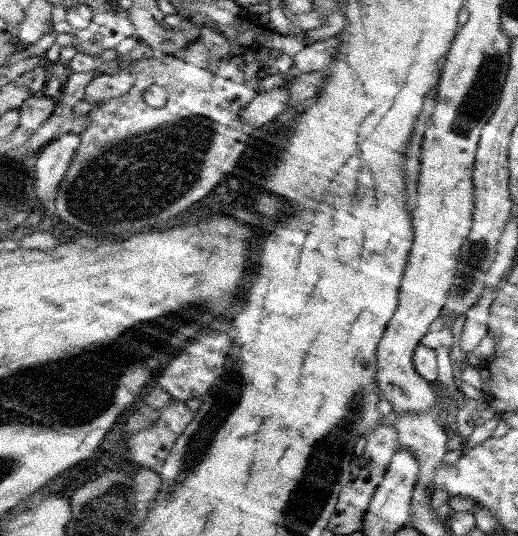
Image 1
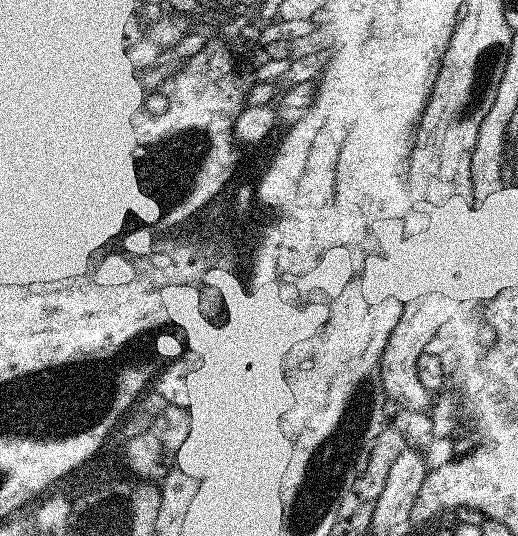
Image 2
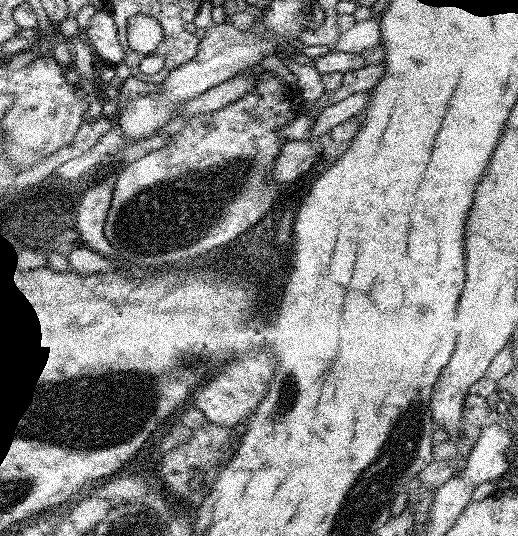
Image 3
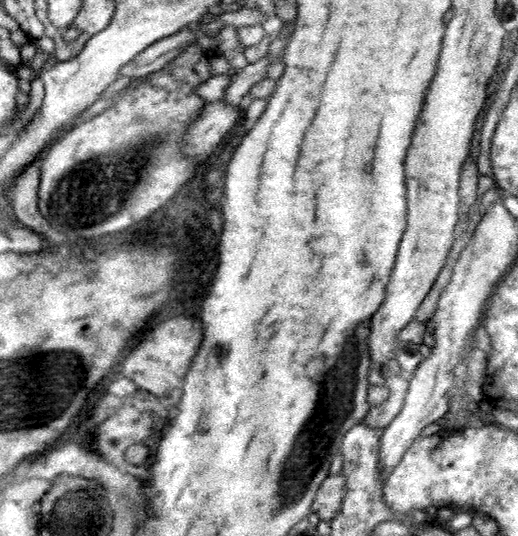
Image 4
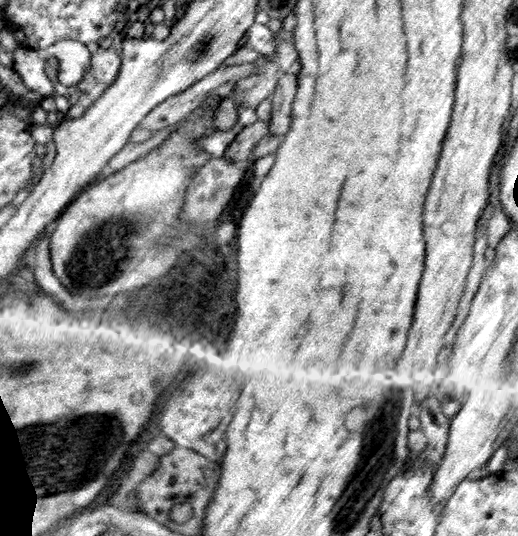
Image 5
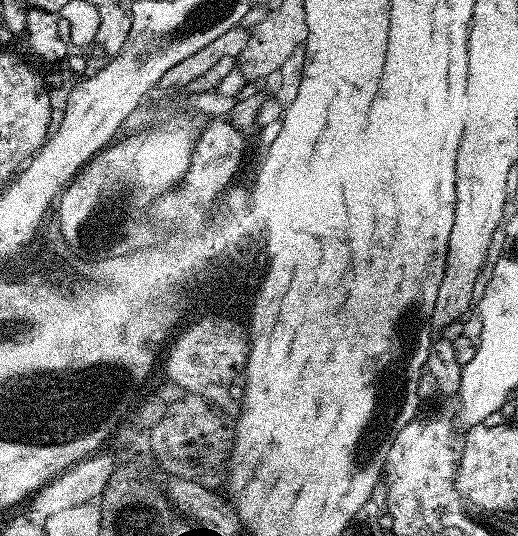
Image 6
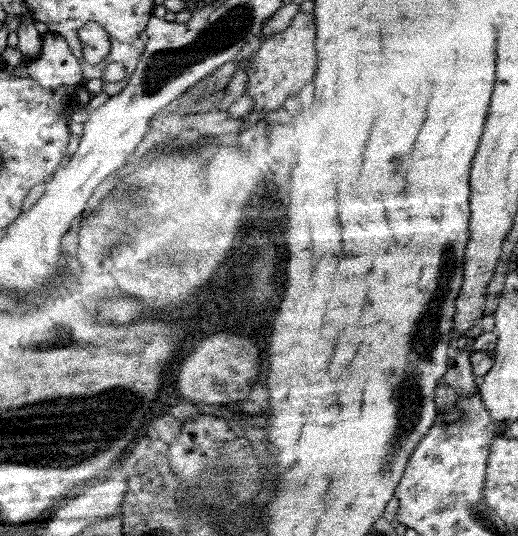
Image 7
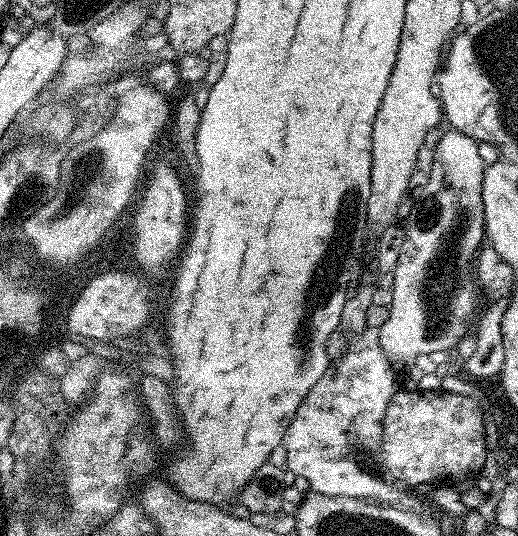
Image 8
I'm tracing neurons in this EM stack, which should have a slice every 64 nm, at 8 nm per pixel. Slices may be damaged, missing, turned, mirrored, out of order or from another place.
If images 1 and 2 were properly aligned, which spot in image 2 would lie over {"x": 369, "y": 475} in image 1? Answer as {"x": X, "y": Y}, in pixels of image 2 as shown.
{"x": 372, "y": 482}

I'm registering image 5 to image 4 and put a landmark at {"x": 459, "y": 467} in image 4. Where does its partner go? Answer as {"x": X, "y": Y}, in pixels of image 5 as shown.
{"x": 504, "y": 513}

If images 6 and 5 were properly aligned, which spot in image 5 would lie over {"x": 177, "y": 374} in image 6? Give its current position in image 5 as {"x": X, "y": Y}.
{"x": 164, "y": 425}

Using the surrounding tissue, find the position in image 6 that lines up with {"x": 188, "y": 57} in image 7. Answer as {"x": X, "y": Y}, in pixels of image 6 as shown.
{"x": 174, "y": 37}

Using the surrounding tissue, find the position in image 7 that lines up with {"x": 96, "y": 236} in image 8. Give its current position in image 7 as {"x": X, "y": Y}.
{"x": 196, "y": 295}

